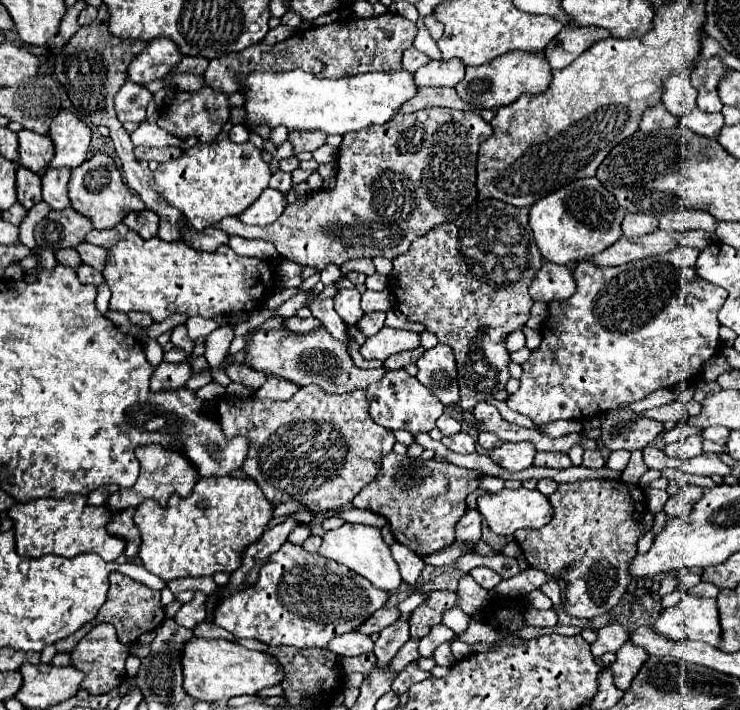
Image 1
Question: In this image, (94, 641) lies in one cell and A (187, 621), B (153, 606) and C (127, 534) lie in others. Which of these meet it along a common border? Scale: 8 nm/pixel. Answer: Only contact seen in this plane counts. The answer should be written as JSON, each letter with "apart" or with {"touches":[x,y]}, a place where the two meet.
{"A":"apart","B":{"touches":[96,626]},"C":"apart"}

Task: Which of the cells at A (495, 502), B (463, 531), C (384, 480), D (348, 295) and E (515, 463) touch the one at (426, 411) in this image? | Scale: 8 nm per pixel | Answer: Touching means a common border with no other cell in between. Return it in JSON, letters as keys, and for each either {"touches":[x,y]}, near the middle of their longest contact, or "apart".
{"A":"apart","B":"apart","C":"apart","D":"apart","E":"apart"}

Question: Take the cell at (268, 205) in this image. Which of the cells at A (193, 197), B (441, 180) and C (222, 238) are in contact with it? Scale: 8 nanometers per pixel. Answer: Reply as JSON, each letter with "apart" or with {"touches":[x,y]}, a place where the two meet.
{"A":{"touches":[253,202]},"B":{"touches":[260,225]},"C":"apart"}

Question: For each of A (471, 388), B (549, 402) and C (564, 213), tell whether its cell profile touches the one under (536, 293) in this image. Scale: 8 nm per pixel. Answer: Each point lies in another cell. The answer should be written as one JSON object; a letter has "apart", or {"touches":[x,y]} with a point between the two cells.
{"A":{"touches":[532,280]},"B":{"touches":[572,293]},"C":{"touches":[556,263]}}

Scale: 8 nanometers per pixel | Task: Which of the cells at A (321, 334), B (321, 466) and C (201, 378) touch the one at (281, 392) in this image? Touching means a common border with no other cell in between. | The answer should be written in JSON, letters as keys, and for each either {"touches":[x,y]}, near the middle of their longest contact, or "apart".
{"A":{"touches":[284,379]},"B":{"touches":[277,400]},"C":"apart"}

